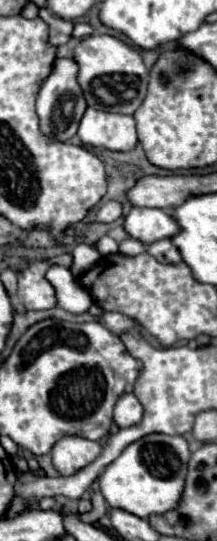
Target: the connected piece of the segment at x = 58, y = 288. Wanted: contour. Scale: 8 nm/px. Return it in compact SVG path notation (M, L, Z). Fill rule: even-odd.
M57 264L51 266L45 272L45 278L55 288L55 298L59 308L73 314L81 314L87 312L87 308L93 304L89 292L75 284L73 274L65 266L57 266Z

